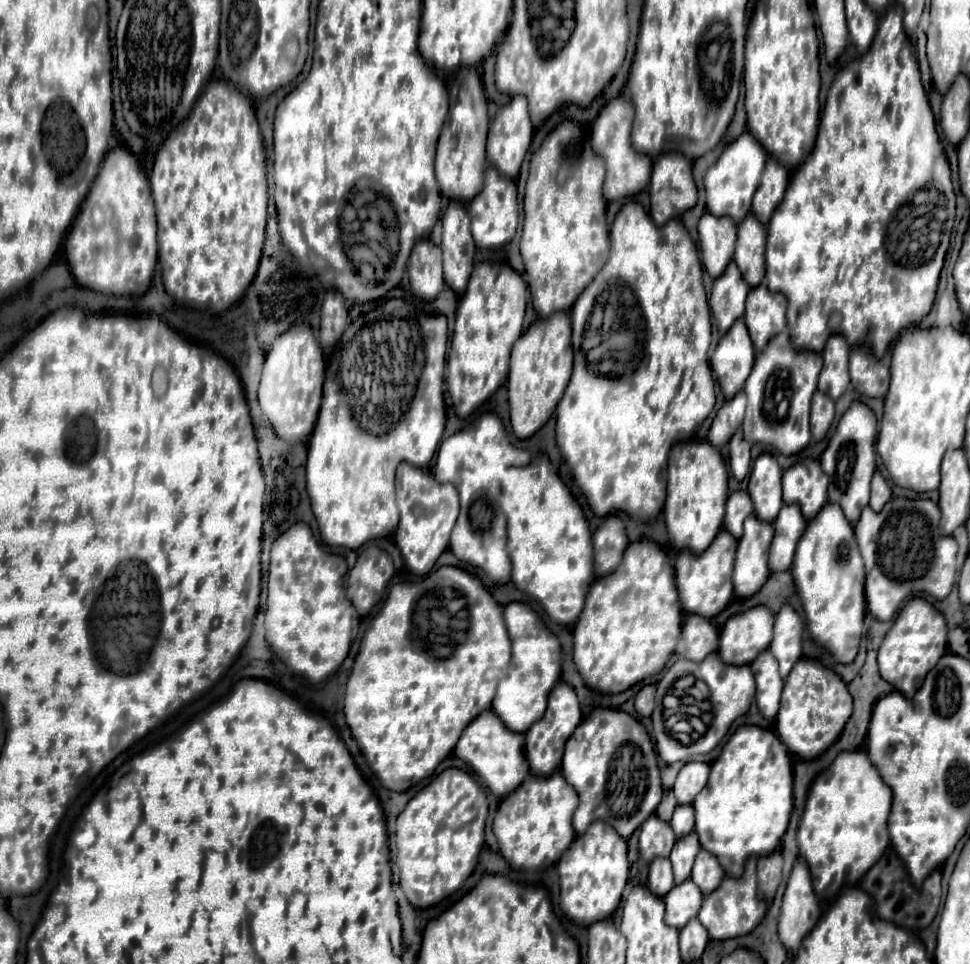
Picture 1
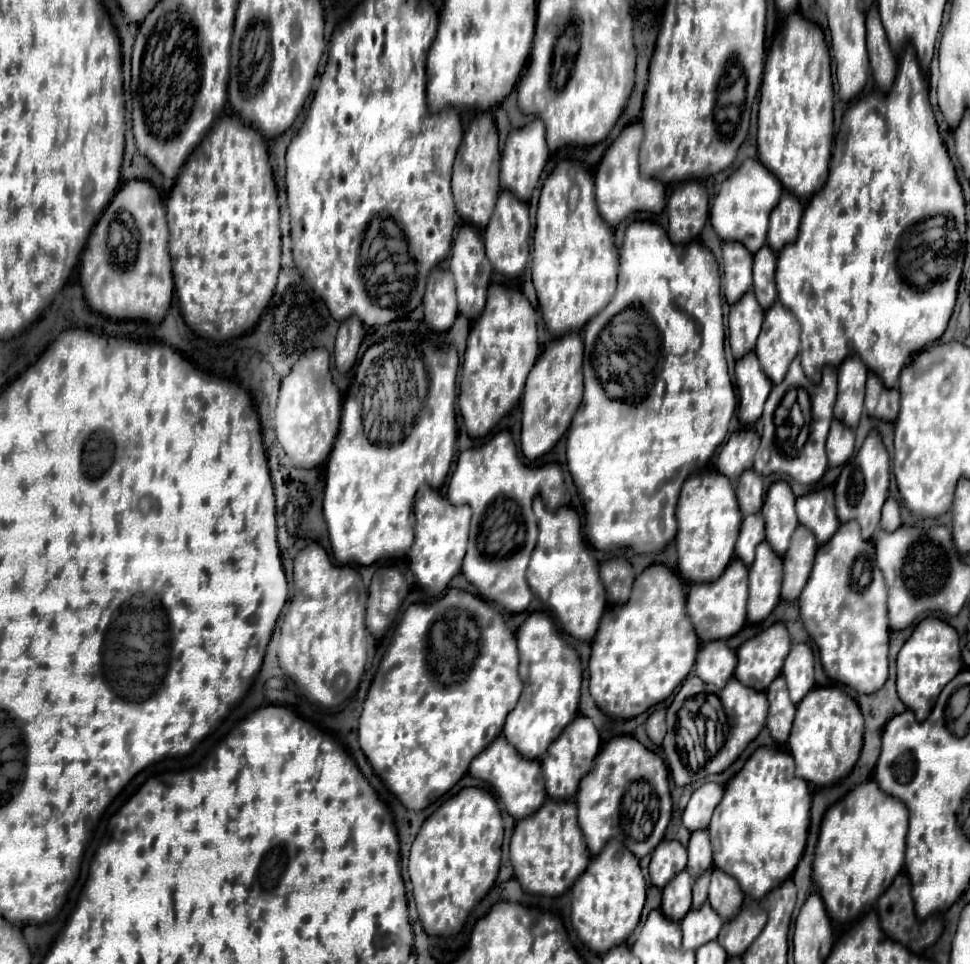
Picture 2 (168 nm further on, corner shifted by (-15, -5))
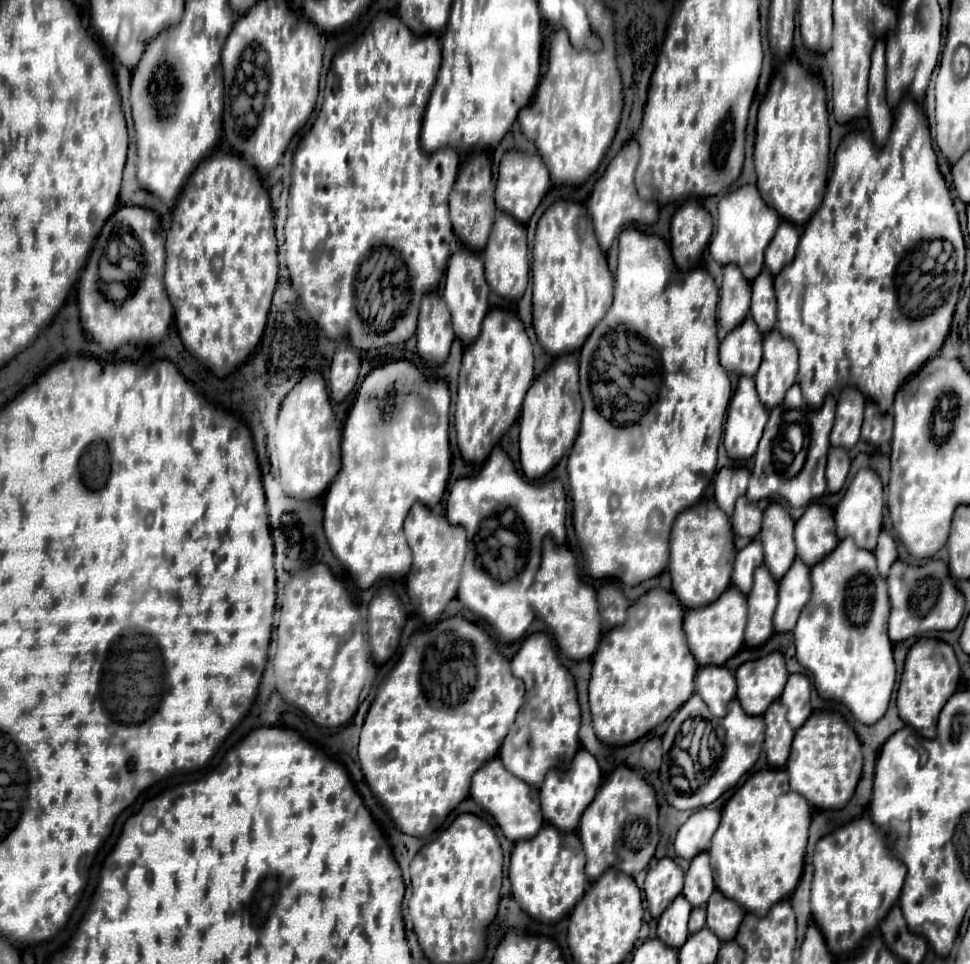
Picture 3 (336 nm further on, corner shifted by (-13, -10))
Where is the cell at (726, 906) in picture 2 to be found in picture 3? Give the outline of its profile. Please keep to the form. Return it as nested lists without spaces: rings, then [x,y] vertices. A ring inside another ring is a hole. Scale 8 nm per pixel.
[[[715,891],[707,903],[707,927],[721,939],[731,941],[743,921],[743,909]]]

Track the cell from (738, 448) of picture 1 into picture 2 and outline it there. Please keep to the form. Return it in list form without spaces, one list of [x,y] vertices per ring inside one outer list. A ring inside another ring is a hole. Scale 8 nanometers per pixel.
[[[753,468],[747,470],[747,474],[741,474],[741,478],[735,484],[739,508],[743,514],[759,512],[763,504],[763,476],[755,472]]]

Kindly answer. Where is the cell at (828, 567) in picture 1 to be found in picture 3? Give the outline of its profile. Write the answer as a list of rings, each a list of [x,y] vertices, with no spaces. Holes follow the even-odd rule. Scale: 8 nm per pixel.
[[[843,539],[833,553],[811,569],[811,599],[793,629],[797,661],[813,675],[821,699],[837,701],[863,725],[877,723],[895,687],[893,643],[887,635],[889,595],[871,551]]]

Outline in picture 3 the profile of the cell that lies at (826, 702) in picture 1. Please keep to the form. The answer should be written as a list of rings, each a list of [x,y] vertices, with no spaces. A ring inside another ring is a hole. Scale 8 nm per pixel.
[[[819,711],[807,719],[805,727],[795,731],[791,757],[785,771],[789,773],[793,791],[805,795],[805,799],[809,799],[813,807],[843,809],[855,793],[857,781],[861,777],[861,767],[863,755],[855,731],[843,721],[841,715],[831,711]]]

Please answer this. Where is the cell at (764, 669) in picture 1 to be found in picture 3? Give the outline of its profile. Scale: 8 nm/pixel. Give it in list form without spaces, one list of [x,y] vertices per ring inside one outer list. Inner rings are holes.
[[[779,701],[773,703],[763,715],[763,719],[767,725],[767,735],[765,735],[765,745],[763,745],[767,763],[775,769],[783,769],[789,759],[791,741],[795,737],[795,731],[787,721],[785,705],[781,705]]]

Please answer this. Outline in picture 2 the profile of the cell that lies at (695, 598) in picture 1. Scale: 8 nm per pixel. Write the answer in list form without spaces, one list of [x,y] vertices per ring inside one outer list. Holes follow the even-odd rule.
[[[735,558],[731,566],[715,582],[695,582],[689,586],[687,594],[687,614],[695,626],[695,632],[701,642],[737,634],[745,624],[745,606],[747,606],[747,566]]]

